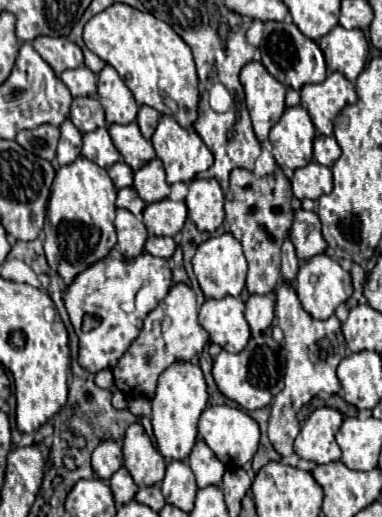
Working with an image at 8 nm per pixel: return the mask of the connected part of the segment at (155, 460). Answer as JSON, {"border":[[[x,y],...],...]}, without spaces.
{"border":[[[133,423],[125,433],[123,463],[139,487],[159,485],[167,467],[139,423]]]}

